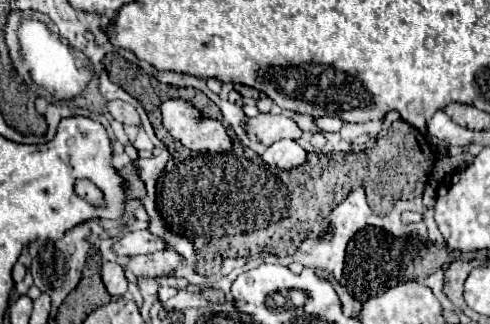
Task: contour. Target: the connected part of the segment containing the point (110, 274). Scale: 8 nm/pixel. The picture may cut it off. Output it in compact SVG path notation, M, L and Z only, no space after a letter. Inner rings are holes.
M105 262L103 270L101 270L101 278L111 296L123 296L127 292L127 278L119 264Z

